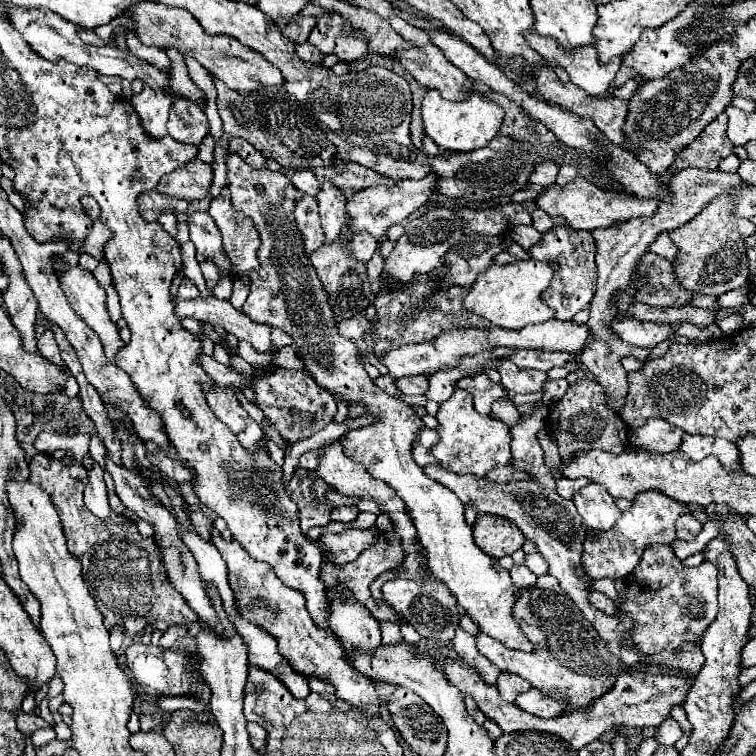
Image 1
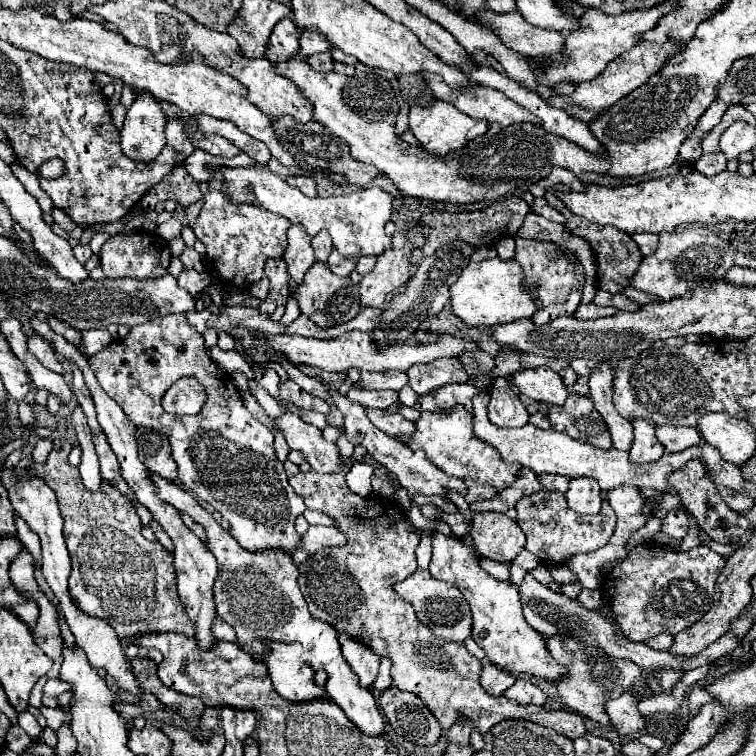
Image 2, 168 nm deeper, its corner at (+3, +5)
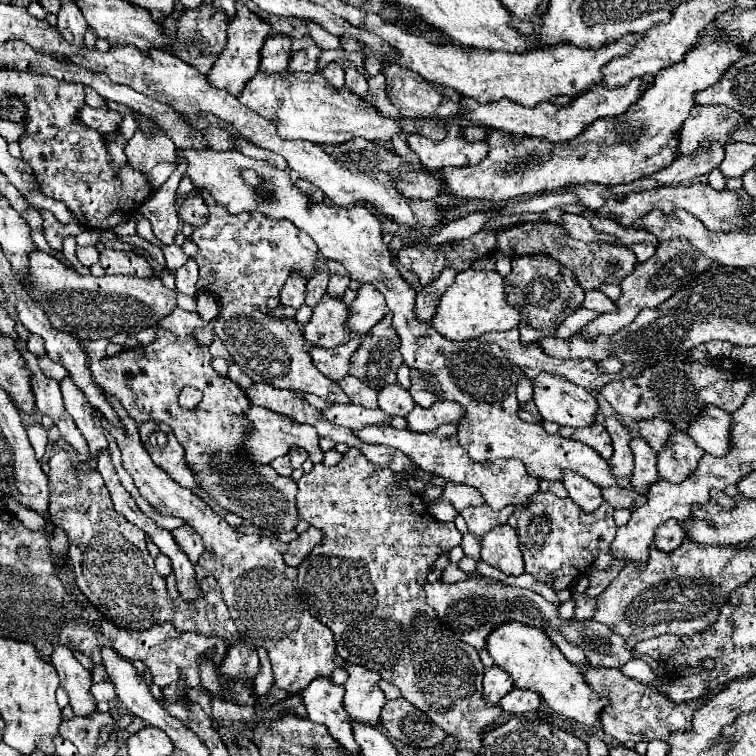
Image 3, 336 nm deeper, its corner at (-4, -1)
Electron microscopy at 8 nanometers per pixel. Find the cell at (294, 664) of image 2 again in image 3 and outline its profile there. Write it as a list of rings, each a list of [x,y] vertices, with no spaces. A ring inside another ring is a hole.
[[[316,677],[298,695],[302,695],[304,699],[304,707],[310,721],[326,725],[330,735],[344,749],[352,753],[360,749],[352,737],[352,725],[348,721],[348,713],[342,707],[342,695],[344,695],[342,685],[334,685],[330,677]]]

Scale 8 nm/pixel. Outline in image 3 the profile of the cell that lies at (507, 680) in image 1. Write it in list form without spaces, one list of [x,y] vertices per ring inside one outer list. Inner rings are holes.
[[[490,667],[484,671],[484,699],[492,705],[496,705],[506,693],[514,689],[514,683],[506,671],[500,671],[500,667]]]

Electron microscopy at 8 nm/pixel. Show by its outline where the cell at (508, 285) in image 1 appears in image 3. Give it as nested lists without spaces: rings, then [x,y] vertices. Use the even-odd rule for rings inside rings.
[[[466,269],[442,295],[432,327],[450,341],[466,341],[492,331],[508,331],[520,325],[520,311],[506,301],[504,277],[496,271]]]

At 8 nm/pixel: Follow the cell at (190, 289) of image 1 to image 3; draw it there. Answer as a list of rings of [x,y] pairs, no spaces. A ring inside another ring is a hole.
[[[190,259],[184,267],[180,267],[176,271],[176,289],[184,295],[196,297],[198,295],[196,281],[198,281],[198,265],[196,265],[194,259]]]

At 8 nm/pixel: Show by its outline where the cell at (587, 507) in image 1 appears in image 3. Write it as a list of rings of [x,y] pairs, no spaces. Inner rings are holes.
[[[564,475],[562,483],[568,489],[568,497],[584,513],[592,513],[592,511],[596,511],[600,507],[600,503],[602,503],[600,487],[596,487],[590,479],[584,479],[582,475]]]

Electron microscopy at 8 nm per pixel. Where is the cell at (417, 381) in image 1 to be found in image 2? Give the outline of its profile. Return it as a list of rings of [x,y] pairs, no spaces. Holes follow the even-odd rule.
[[[361,371],[357,381],[357,389],[393,389],[399,391],[407,385],[407,375],[401,371],[383,371],[383,373],[369,373]]]

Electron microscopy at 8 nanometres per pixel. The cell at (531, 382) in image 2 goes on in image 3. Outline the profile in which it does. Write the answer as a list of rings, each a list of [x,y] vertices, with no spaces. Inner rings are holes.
[[[542,371],[534,381],[534,403],[544,421],[586,427],[596,419],[598,403],[580,385]]]

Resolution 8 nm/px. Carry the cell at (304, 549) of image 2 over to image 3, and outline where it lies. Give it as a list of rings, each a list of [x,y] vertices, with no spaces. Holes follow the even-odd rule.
[[[310,527],[306,533],[302,533],[296,541],[290,543],[290,547],[284,555],[284,561],[292,567],[298,567],[316,545],[322,545],[322,541],[324,541],[324,531],[318,531],[316,527]]]

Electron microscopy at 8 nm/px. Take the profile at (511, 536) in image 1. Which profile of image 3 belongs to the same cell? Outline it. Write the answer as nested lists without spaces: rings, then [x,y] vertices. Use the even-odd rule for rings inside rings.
[[[510,525],[494,527],[482,537],[482,561],[506,575],[522,575],[524,559],[518,545],[518,533]]]

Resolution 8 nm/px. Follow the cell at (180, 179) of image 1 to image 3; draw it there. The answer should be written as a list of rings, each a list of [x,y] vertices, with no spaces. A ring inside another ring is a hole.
[[[188,195],[180,205],[180,219],[194,227],[204,225],[204,221],[208,219],[208,207],[204,199],[200,195]]]

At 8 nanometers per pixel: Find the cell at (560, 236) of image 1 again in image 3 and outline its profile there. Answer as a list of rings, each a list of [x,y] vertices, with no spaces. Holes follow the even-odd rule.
[[[520,255],[512,259],[512,273],[506,275],[506,299],[512,307],[522,311],[522,325],[520,337],[524,343],[534,343],[546,335],[554,335],[558,325],[572,315],[574,311],[582,309],[584,303],[584,289],[576,281],[576,275],[550,259],[548,255]]]

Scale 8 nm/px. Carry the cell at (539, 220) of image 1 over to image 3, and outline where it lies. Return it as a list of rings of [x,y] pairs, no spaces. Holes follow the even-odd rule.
[[[564,213],[562,215],[562,227],[578,241],[590,243],[590,241],[618,241],[612,235],[600,233],[596,229],[590,227],[590,223],[582,217],[582,215],[574,215],[574,213]]]

